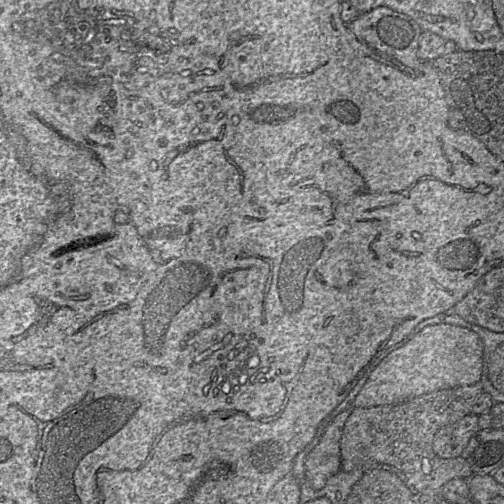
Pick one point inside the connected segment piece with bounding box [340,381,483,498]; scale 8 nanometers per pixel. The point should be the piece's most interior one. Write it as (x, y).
(401, 435)

